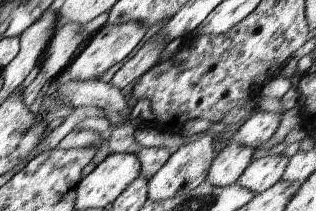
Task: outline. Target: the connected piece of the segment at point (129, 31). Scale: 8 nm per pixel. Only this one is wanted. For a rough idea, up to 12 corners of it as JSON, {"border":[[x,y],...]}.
{"border":[[140,21],[106,23],[67,67],[87,82],[122,62],[146,36]]}

